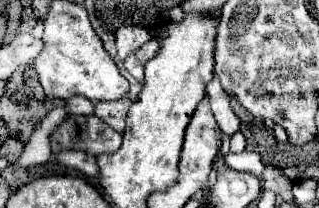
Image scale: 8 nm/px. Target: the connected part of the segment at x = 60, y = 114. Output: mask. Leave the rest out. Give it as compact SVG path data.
M58 106L54 110L50 110L36 126L34 132L22 152L22 156L18 158L16 166L22 168L30 168L30 166L38 166L38 164L46 164L52 158L52 148L50 148L50 136L54 134L54 130L68 118L66 108Z

